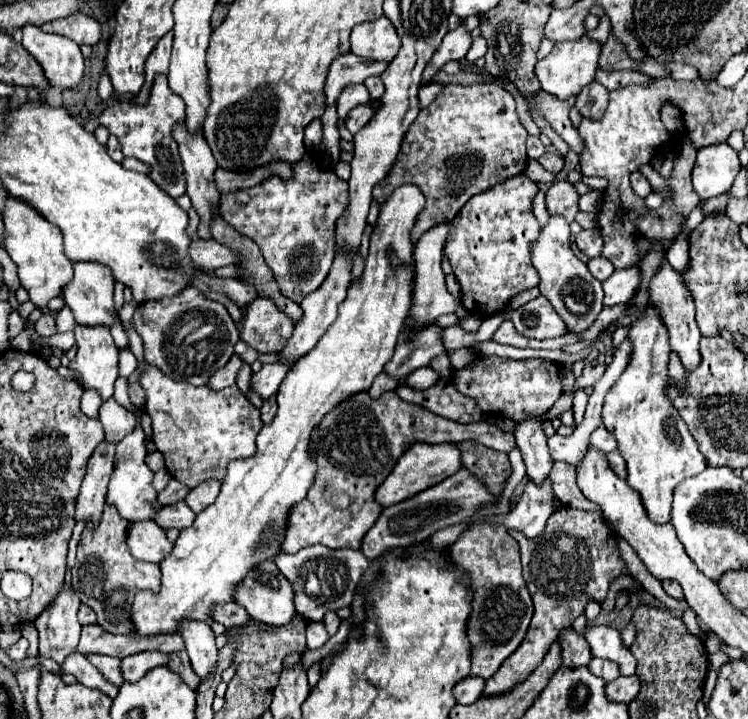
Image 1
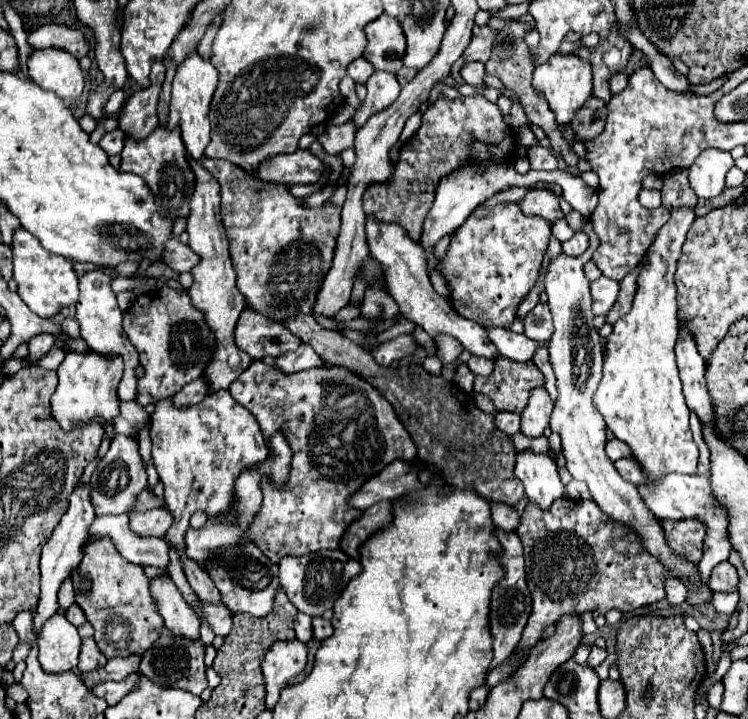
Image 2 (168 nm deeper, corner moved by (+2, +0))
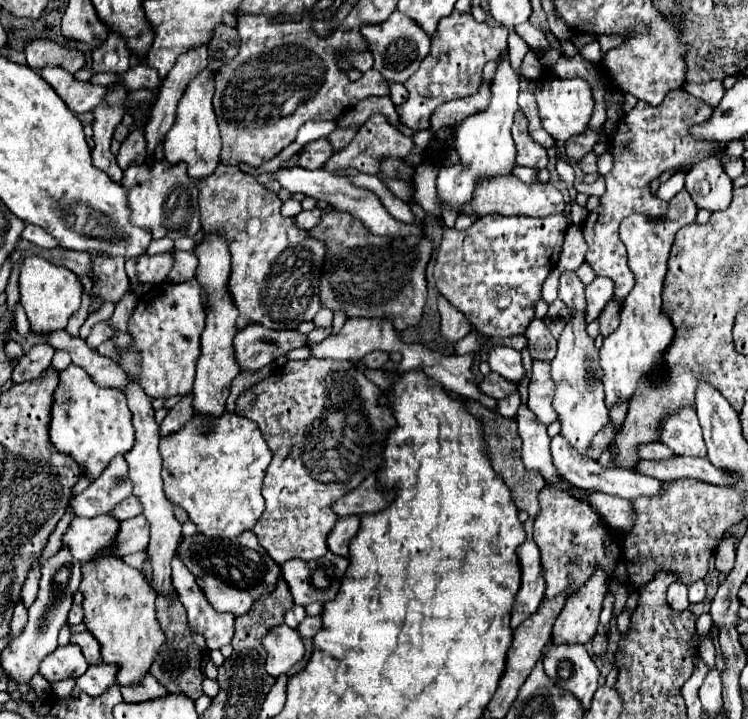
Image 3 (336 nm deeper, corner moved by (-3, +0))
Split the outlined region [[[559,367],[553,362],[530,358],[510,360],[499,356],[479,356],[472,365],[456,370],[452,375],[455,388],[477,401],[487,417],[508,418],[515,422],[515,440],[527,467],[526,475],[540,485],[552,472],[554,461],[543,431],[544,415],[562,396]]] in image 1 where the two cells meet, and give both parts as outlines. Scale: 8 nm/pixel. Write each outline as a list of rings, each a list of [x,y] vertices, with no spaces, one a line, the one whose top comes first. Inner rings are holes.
[[[482,355],[467,368],[454,371],[452,379],[461,394],[477,401],[485,416],[519,422],[534,416],[544,416],[562,396],[559,371],[557,364],[538,358],[510,360],[495,355]]]
[[[534,416],[515,422],[515,440],[527,467],[526,475],[540,485],[552,472],[554,461],[543,431],[544,417]]]

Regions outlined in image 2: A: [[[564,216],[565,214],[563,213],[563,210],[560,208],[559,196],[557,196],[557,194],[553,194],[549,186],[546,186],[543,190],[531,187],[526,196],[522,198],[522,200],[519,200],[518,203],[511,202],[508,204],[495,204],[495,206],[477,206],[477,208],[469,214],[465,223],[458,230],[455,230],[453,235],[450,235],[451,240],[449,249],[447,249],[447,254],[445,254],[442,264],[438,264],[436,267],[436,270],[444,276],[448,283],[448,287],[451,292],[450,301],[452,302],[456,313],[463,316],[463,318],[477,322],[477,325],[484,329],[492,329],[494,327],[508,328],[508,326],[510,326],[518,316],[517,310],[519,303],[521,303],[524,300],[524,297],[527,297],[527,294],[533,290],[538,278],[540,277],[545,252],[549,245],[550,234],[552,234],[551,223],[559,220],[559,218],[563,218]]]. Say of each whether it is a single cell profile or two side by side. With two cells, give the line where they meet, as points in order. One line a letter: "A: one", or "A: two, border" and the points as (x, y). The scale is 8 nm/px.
A: two, border (518, 202), (519, 208), (526, 215), (536, 214), (550, 223)

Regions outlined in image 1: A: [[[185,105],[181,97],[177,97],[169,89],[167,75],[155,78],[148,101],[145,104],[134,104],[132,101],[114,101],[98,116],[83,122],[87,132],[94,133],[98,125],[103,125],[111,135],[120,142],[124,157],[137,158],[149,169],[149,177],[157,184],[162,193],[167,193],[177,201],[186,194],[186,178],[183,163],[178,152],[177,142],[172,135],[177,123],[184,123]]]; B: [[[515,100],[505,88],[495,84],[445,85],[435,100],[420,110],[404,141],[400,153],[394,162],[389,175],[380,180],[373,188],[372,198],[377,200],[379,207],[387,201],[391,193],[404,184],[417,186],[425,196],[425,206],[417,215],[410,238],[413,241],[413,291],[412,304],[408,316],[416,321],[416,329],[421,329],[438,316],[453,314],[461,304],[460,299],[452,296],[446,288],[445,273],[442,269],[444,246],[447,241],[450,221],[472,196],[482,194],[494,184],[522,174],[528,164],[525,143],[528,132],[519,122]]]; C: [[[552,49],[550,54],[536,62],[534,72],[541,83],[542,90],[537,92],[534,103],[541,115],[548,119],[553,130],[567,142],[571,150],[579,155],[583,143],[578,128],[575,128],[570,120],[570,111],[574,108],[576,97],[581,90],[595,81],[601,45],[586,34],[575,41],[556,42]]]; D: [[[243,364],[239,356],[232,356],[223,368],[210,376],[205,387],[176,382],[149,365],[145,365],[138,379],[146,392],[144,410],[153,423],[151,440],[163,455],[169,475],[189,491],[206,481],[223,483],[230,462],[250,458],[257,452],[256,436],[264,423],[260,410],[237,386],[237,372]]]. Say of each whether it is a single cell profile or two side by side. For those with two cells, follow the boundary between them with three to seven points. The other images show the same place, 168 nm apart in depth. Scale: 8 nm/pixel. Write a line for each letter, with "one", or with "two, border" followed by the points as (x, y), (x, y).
A: one
B: two, border (449, 223), (445, 221), (427, 229), (416, 240), (414, 245)
C: two, border (542, 89), (547, 90), (562, 100), (567, 99), (571, 95), (576, 96)
D: two, border (235, 383), (215, 390), (205, 387)

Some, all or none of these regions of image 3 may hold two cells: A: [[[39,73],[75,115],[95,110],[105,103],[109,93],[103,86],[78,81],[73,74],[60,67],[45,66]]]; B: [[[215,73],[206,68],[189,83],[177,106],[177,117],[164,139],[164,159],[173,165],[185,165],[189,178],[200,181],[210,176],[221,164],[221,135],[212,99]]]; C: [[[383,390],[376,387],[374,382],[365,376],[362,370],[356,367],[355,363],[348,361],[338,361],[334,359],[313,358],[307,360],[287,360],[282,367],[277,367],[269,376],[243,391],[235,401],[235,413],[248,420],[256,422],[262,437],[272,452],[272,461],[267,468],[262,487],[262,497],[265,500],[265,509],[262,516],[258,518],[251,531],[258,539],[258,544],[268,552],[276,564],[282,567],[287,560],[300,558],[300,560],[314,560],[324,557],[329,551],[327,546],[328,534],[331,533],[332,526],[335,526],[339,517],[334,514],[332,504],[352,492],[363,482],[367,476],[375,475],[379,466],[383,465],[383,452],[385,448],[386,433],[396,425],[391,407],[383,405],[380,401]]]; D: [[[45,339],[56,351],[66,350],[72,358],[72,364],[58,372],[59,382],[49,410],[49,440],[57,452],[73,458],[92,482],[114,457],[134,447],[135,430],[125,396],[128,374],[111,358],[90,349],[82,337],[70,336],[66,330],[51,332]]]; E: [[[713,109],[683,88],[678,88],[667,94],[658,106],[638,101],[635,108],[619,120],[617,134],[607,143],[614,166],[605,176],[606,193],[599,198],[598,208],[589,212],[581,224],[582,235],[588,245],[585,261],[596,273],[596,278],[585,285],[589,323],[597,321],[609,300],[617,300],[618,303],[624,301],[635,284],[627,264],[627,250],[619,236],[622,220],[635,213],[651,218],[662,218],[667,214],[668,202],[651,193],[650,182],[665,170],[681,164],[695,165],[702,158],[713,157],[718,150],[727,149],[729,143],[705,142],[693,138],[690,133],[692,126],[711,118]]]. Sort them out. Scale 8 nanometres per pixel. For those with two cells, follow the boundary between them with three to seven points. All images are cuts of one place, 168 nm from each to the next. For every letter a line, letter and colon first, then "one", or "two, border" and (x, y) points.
A: one
B: one
C: one
D: two, border (72, 364), (78, 365), (97, 385), (104, 388), (119, 389), (124, 392)
E: two, border (596, 277), (607, 276), (613, 282), (613, 298)

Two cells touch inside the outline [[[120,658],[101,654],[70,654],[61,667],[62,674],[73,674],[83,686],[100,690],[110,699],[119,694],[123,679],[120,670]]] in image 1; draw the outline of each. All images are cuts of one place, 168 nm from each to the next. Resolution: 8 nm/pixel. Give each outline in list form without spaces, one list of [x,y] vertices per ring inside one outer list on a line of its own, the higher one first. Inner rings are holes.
[[[79,652],[70,654],[60,667],[62,674],[73,674],[77,682],[87,688],[100,690],[100,693],[106,694],[110,699],[115,699],[119,694],[120,687],[114,686],[109,680],[106,680],[87,660],[86,655]]]
[[[88,654],[86,658],[106,680],[109,680],[114,686],[122,686],[123,679],[121,677],[120,658],[101,654]]]

